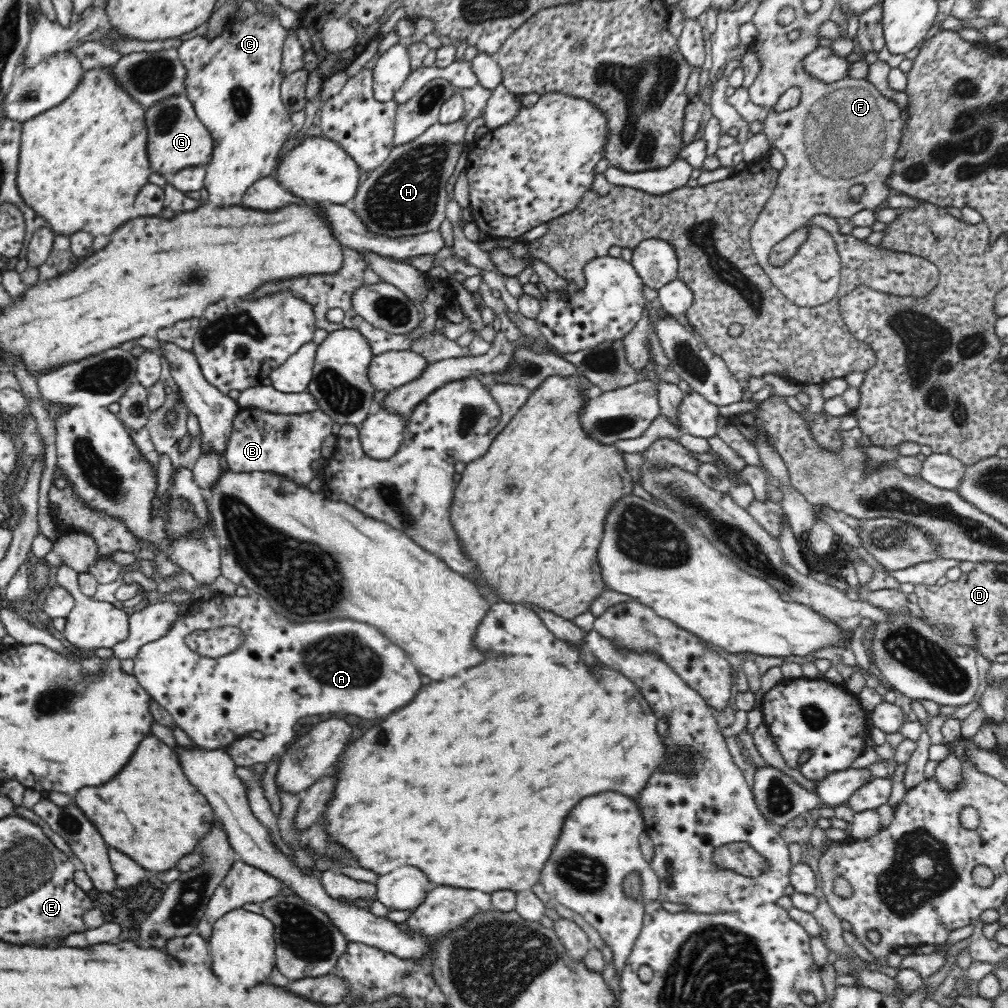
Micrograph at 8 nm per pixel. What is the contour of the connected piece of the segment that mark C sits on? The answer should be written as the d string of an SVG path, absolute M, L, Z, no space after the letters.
M255 13L247 18L237 18L212 40L202 36L182 41L177 45L178 56L186 69L184 93L192 103L196 117L212 135L214 150L205 165L203 187L208 192L212 206L241 205L246 191L257 181L272 176L281 148L292 132L291 113L280 99L282 75L282 50L287 31L278 19L268 19Z

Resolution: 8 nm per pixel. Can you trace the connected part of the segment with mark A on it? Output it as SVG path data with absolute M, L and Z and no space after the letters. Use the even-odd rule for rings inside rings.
M252 592L243 597L218 593L205 602L192 601L188 610L189 614L182 612L166 636L139 649L133 658L133 676L198 747L207 750L228 747L251 730L274 734L308 715L347 713L368 720L388 717L410 704L422 688L421 675L404 650L366 623L350 619L290 622L274 612L264 597ZM225 626L240 628L244 632L244 642L227 656L198 656L185 643L186 635L195 630Z

